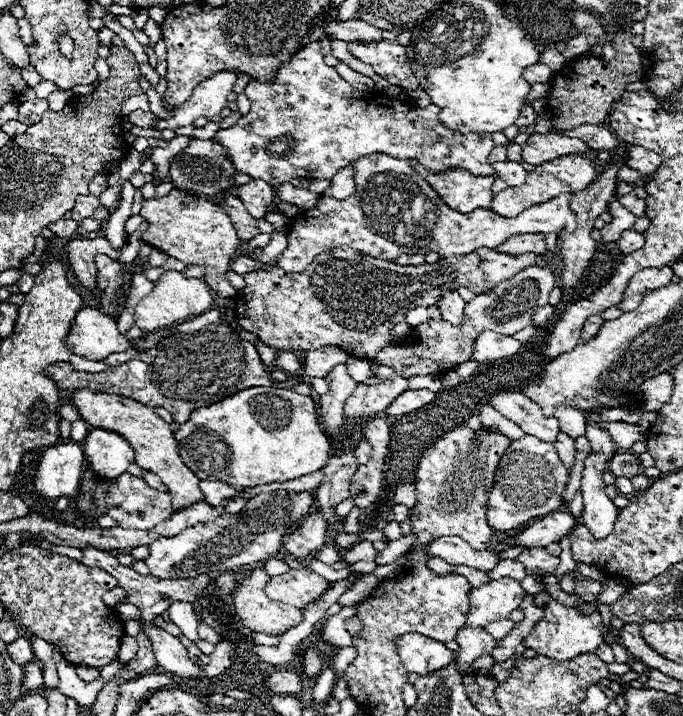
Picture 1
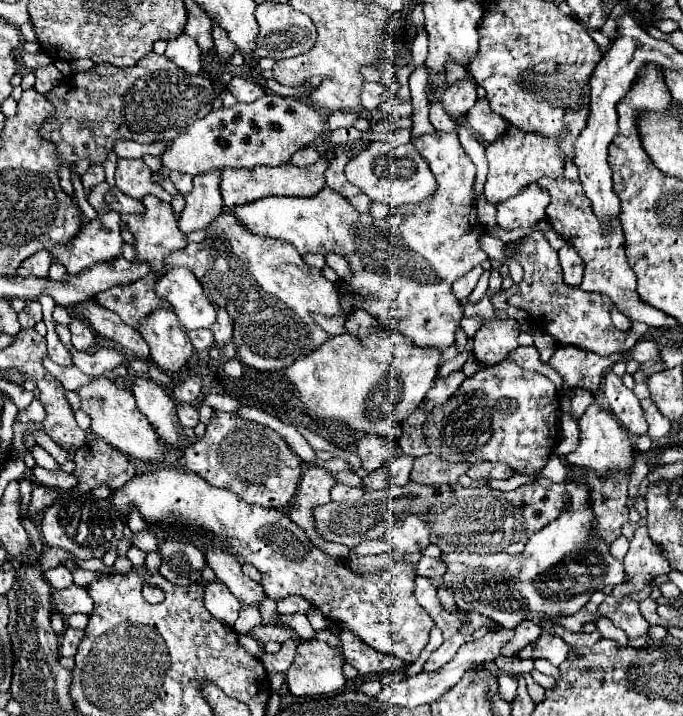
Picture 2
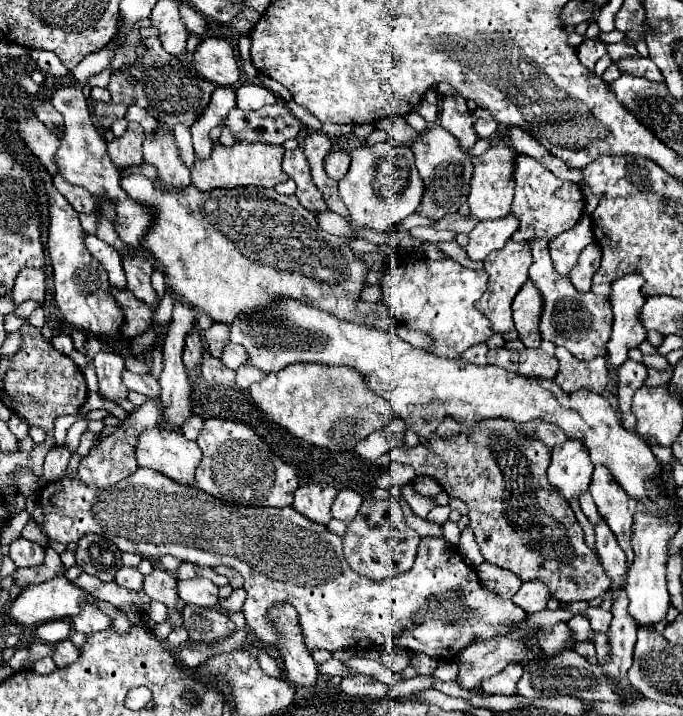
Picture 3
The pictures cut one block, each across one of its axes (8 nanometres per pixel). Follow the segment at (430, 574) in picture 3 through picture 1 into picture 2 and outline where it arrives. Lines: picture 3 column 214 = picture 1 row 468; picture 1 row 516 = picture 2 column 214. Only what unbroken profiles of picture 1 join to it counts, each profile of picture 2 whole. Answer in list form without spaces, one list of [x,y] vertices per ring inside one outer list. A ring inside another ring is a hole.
[[[158,470],[142,474],[132,478],[126,486],[114,490],[110,500],[114,508],[118,508],[122,514],[130,514],[132,506],[136,506],[142,512],[144,520],[148,522],[168,522],[168,524],[180,522],[182,526],[204,528],[214,536],[218,546],[224,544],[226,548],[232,550],[232,554],[238,556],[240,562],[250,562],[260,570],[262,588],[272,600],[298,594],[306,598],[310,604],[314,604],[318,610],[322,610],[326,618],[334,622],[344,622],[350,630],[354,630],[354,634],[358,634],[358,638],[362,638],[362,642],[374,646],[374,650],[398,656],[406,664],[412,664],[420,656],[422,648],[428,644],[428,634],[434,622],[414,598],[414,578],[416,578],[414,566],[404,560],[398,560],[396,566],[384,570],[382,574],[358,574],[350,570],[344,562],[330,558],[322,550],[314,548],[306,538],[304,530],[298,528],[284,512],[274,508],[264,508],[258,504],[248,504],[234,492],[210,486],[206,480],[198,478],[198,474],[188,474],[178,470]]]

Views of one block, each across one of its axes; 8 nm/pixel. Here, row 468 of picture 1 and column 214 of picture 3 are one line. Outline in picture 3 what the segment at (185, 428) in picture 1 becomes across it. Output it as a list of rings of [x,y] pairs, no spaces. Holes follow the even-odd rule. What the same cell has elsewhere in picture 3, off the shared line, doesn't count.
[[[146,164],[124,170],[120,174],[120,182],[134,200],[154,208],[156,212],[156,222],[146,234],[142,248],[164,272],[168,290],[208,314],[214,322],[230,324],[238,314],[248,314],[268,306],[276,298],[292,296],[342,320],[368,324],[356,312],[356,300],[366,284],[366,264],[362,264],[360,258],[348,248],[350,238],[332,236],[322,228],[308,228],[308,210],[300,206],[298,198],[280,196],[274,188],[256,186],[212,190],[210,194],[198,194],[194,186],[186,190],[162,192],[154,188],[154,168]]]

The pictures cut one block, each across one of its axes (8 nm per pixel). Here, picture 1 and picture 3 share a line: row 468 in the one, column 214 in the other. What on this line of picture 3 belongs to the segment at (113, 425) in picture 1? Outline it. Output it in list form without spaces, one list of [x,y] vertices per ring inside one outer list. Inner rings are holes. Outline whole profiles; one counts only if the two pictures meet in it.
[[[214,142],[210,160],[196,160],[192,168],[192,184],[202,192],[214,188],[236,188],[236,186],[272,188],[288,180],[288,174],[282,170],[282,156],[284,156],[284,148],[280,146],[266,146],[260,142],[254,144],[238,142],[234,146],[220,146],[218,142]]]

